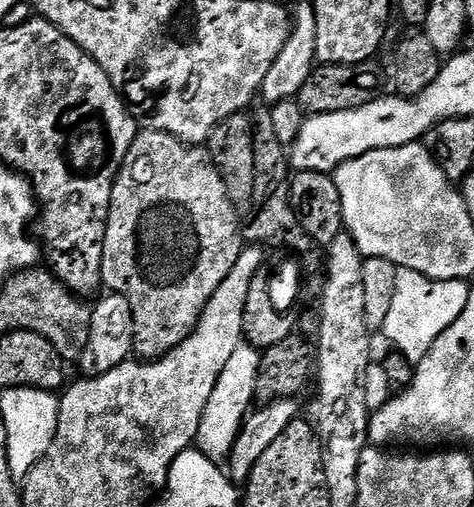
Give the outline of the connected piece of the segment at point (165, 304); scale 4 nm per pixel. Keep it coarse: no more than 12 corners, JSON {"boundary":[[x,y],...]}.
{"boundary":[[138,131],[101,282],[132,355],[193,333],[243,247],[204,147]]}

